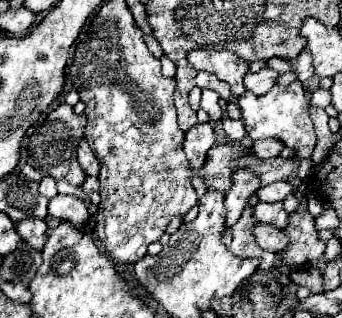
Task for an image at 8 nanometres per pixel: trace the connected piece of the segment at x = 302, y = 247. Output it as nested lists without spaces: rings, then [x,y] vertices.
[[[289,214],[289,226],[283,230],[289,236],[289,244],[285,246],[285,252],[279,252],[281,262],[287,268],[297,268],[305,262],[317,260],[323,250],[325,242],[317,238],[313,216],[307,214]]]

